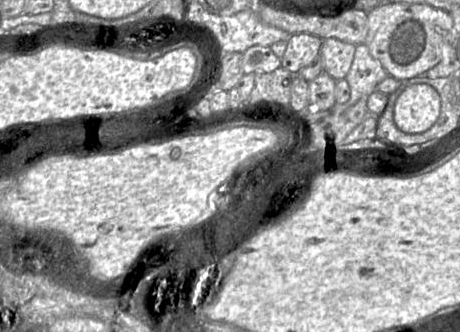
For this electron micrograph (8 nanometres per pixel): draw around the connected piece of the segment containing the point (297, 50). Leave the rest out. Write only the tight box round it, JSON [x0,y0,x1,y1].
[281,34,322,73]

